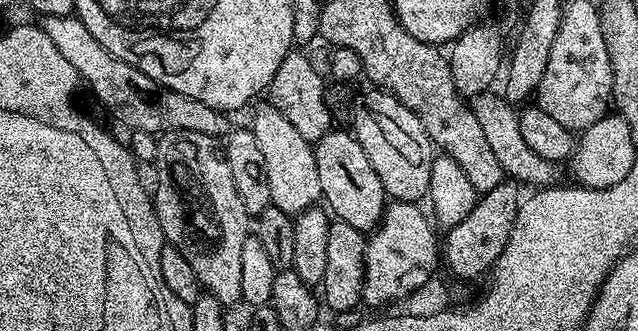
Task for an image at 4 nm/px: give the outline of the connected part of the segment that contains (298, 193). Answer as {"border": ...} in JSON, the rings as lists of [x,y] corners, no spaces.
{"border":[[[264,101],[253,113],[250,129],[262,149],[263,159],[266,160],[266,181],[270,185],[272,206],[293,217],[317,206],[322,196],[313,144],[308,143],[306,137],[302,137],[302,133],[298,133],[298,129],[294,129],[294,125],[290,125],[290,121],[282,117],[280,110],[268,101]]]}

